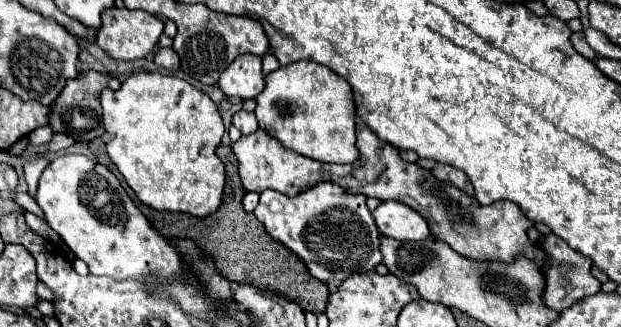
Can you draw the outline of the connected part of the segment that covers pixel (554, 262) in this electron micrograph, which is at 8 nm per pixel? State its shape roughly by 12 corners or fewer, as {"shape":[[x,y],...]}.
{"shape":[[553,233],[547,253],[547,307],[571,307],[595,295],[601,283],[593,261]]}

